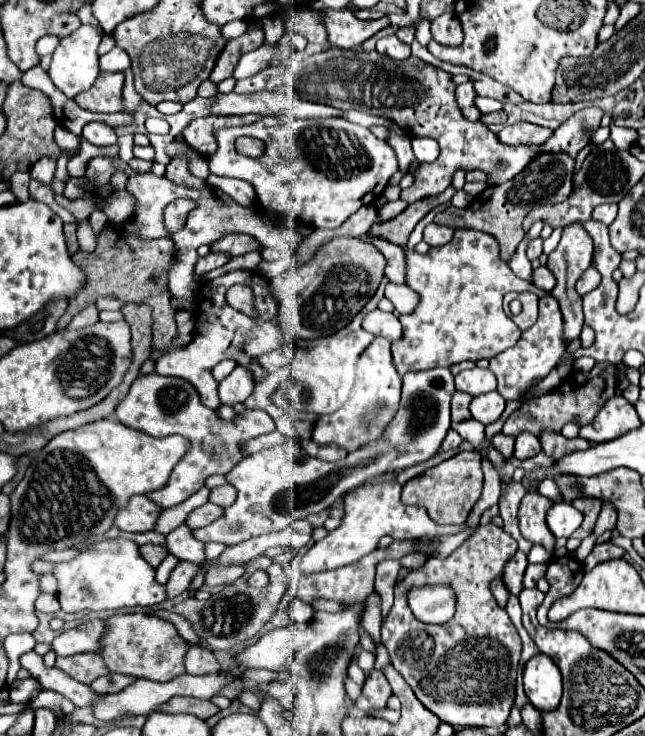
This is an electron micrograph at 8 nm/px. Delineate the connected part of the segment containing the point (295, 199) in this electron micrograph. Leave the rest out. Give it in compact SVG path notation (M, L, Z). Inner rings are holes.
M264 116L250 126L218 130L216 142L218 142L218 150L208 158L208 166L212 174L250 182L256 190L258 202L266 210L274 210L286 216L296 216L304 226L310 226L316 230L318 228L336 230L338 226L342 226L362 206L372 204L376 198L380 198L392 174L398 172L398 158L390 144L386 144L384 140L378 140L368 128L356 126L342 118L308 118L308 120L286 122L280 116ZM240 136L254 136L264 140L266 152L260 158L240 156L234 148L234 140Z

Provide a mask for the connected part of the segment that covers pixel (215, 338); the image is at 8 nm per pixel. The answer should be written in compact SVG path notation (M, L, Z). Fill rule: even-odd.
M236 270L236 272L228 272L220 278L214 278L210 282L210 286L202 286L198 292L198 318L196 318L196 334L192 338L192 342L176 352L170 352L166 356L162 356L156 362L156 374L160 376L176 376L176 378L184 378L186 382L190 382L196 392L200 394L200 400L204 402L204 406L208 408L218 408L218 384L214 382L210 370L222 362L222 360L234 360L236 364L248 368L254 376L254 382L262 382L266 378L266 370L258 364L258 358L266 352L274 352L284 344L284 334L280 330L280 322L278 322L278 302L272 296L270 290L270 282L268 278L262 276L254 276L248 270ZM234 284L246 284L252 288L254 298L256 298L256 310L260 312L260 318L254 320L238 310L234 310L232 306L226 304L226 290Z

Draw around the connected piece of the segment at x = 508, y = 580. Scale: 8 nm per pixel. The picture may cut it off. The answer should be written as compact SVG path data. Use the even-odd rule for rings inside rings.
M516 552L514 558L506 564L504 568L504 574L502 574L502 582L506 584L506 588L512 592L512 594L520 594L520 590L524 588L522 586L522 578L524 578L524 570L528 566L528 560L526 560L526 554L522 552Z

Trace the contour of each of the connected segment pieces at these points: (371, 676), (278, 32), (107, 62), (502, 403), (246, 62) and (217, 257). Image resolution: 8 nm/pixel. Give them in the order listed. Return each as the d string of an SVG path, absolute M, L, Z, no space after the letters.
M372 668L366 676L364 688L362 688L362 698L356 700L358 710L372 710L372 708L384 708L386 700L390 698L392 690L388 686L388 680L378 668Z
M266 16L261 19L265 32L265 45L272 45L279 41L284 34L283 22L279 16Z
M114 46L110 52L100 56L100 70L102 72L124 72L130 68L130 56L120 46Z
M488 392L484 396L476 396L470 404L472 418L482 424L496 422L500 418L500 414L504 412L504 408L506 408L506 400L500 398L498 392Z
M260 46L260 48L252 50L252 52L246 52L246 54L240 58L240 62L238 62L238 66L236 66L236 70L234 70L232 76L234 76L236 80L248 78L248 76L260 72L262 68L266 68L268 62L270 62L274 56L276 56L274 46Z
M210 252L208 256L198 258L198 264L196 264L196 268L194 268L194 274L196 274L196 276L204 276L204 274L208 274L208 272L214 270L214 268L224 266L228 260L230 260L228 254L214 254L214 252Z

